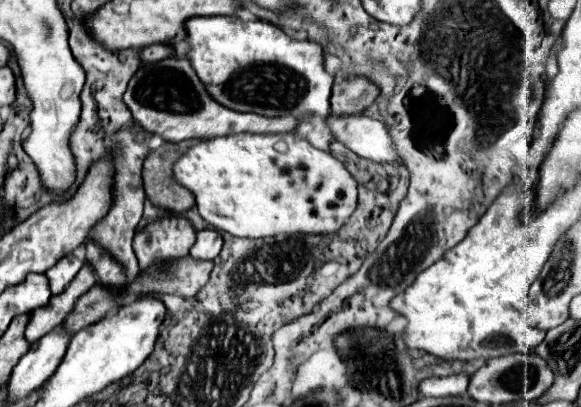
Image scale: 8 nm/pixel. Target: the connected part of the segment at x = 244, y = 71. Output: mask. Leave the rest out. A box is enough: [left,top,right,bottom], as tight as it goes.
[184,16,332,150]

